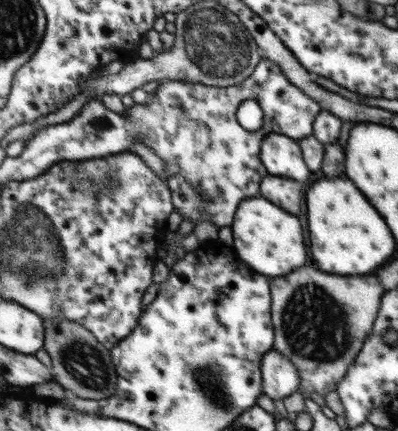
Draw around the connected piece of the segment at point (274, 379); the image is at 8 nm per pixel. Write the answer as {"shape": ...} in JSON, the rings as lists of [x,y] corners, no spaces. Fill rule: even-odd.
{"shape":[[[272,349],[261,359],[262,394],[270,399],[283,399],[300,387],[300,374],[289,359]]]}

